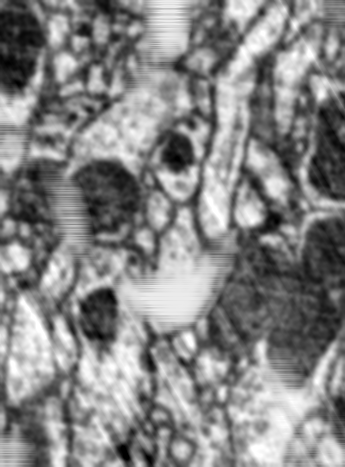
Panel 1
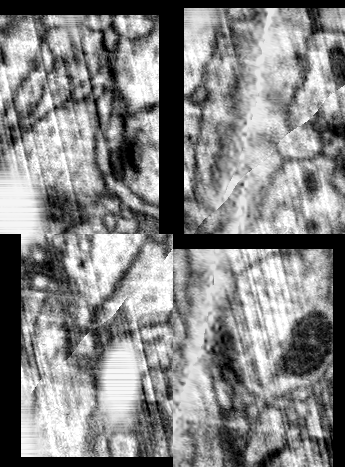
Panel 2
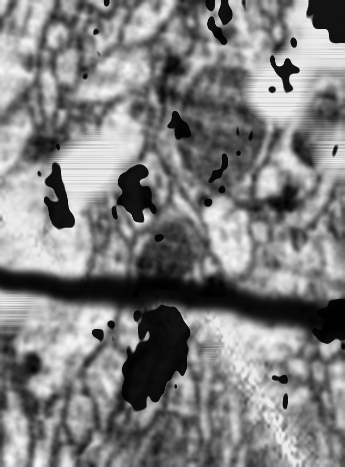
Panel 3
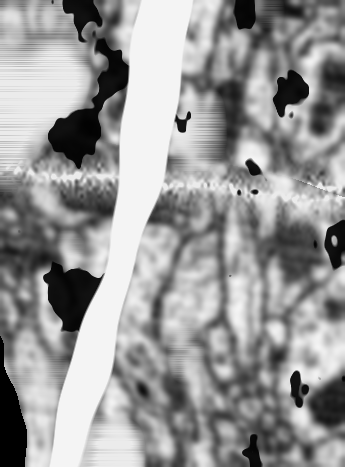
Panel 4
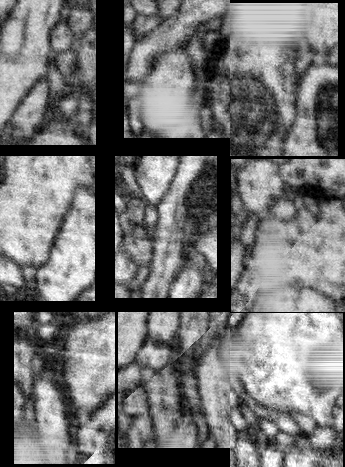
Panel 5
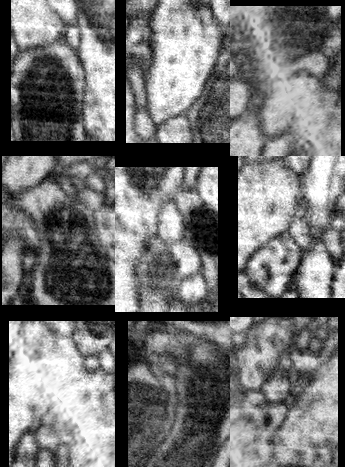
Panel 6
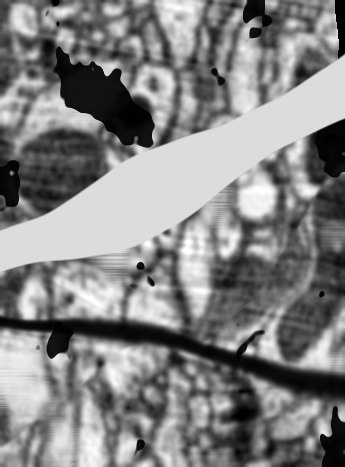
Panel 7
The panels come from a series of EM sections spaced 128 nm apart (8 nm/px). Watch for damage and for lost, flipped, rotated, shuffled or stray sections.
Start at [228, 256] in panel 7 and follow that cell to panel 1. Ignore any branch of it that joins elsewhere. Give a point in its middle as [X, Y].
[250, 212]

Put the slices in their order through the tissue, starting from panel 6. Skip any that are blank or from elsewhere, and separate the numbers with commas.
6, 1, 7, 4, 2, 5, 3

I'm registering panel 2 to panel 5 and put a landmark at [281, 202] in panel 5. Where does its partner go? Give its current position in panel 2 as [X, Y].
[312, 142]

